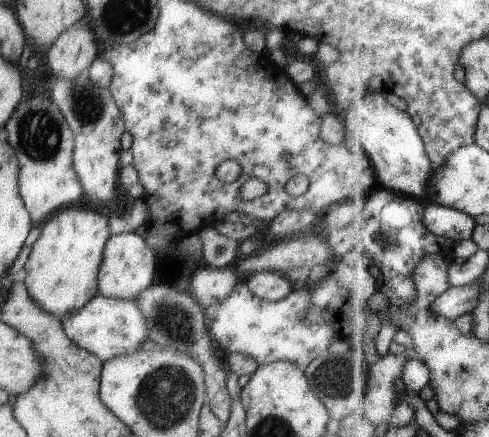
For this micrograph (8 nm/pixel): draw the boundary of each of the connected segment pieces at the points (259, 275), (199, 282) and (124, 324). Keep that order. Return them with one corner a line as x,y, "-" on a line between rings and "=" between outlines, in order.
277,270
256,272
247,285
252,294
270,302
278,302
292,292
292,281
=
202,264
199,268
194,272
192,295
204,309
226,300
238,284
234,266
210,268
=
96,294
80,310
66,314
62,324
64,332
70,340
90,354
98,356
103,363
114,356
132,354
134,350
139,350
142,344
150,339
148,324
146,324
146,318
142,316
140,308
133,300
124,300
124,298
110,298
110,296

